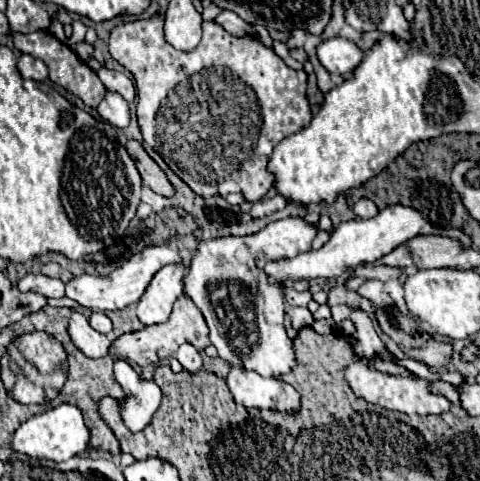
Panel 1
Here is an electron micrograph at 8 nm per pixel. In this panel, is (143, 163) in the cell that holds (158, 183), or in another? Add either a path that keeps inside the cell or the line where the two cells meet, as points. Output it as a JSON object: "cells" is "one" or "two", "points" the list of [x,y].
{"cells":"one","points":[[155,172]]}

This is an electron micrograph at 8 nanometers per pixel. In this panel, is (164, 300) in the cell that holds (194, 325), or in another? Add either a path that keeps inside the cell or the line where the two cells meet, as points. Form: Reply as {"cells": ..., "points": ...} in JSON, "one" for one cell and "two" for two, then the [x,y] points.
{"cells":"two","points":[[144,326],[161,325],[167,323],[168,319],[170,319],[170,315],[172,314],[175,302],[182,295],[185,295]]}

